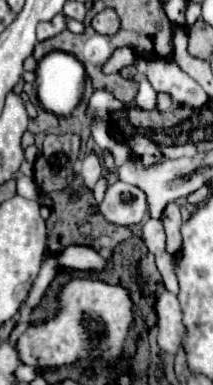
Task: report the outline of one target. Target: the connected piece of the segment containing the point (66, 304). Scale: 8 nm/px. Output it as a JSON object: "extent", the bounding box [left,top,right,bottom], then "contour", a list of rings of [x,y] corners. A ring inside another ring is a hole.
{"extent":[18,280,134,368],"contour":[[[70,280],[62,292],[60,292],[60,312],[56,318],[44,322],[44,324],[32,324],[18,340],[20,348],[20,360],[28,366],[40,368],[56,368],[62,364],[72,364],[78,358],[94,356],[112,360],[120,354],[120,346],[126,340],[130,326],[134,322],[134,304],[130,298],[130,292],[120,284],[106,284],[102,280]],[[84,318],[98,318],[108,326],[108,338],[100,340],[98,348],[90,342],[90,334],[84,330],[82,320]]]}

